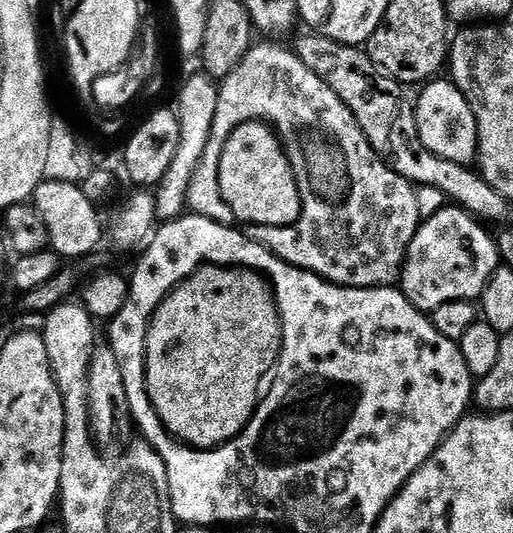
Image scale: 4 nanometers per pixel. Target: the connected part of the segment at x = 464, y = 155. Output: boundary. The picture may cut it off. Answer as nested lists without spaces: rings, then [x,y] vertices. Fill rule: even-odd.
[[[433,79],[425,83],[419,89],[420,97],[414,100],[416,110],[416,125],[420,140],[438,158],[467,164],[469,166],[477,163],[478,157],[478,126],[474,118],[474,110],[470,110],[470,102],[459,92],[451,79]]]

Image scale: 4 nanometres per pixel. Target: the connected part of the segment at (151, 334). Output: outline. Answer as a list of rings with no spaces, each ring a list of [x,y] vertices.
[[[201,264],[156,307],[148,327],[142,384],[145,389],[148,387],[148,400],[157,412],[153,413],[177,441],[193,450],[211,450],[227,444],[256,415],[262,385],[275,369],[281,346],[280,312],[267,279],[250,268]]]

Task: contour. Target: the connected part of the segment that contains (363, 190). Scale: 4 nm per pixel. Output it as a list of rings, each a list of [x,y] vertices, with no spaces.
[[[253,43],[237,61],[231,74],[223,77],[216,118],[208,138],[211,146],[205,149],[194,178],[190,178],[188,208],[195,215],[209,216],[211,220],[221,222],[232,216],[232,207],[220,197],[214,179],[214,169],[218,163],[217,150],[224,147],[229,134],[229,129],[224,128],[224,120],[232,120],[233,125],[245,124],[247,120],[263,120],[271,124],[281,137],[300,136],[300,156],[304,159],[304,172],[302,168],[298,176],[302,185],[300,216],[294,226],[257,224],[251,229],[252,239],[267,246],[274,255],[281,256],[288,264],[305,268],[334,284],[392,286],[397,283],[406,259],[406,250],[416,236],[416,229],[422,224],[417,189],[411,180],[398,175],[388,163],[381,160],[374,146],[370,146],[366,134],[362,134],[362,126],[358,126],[346,102],[334,94],[332,87],[317,72],[311,72],[291,47]]]

